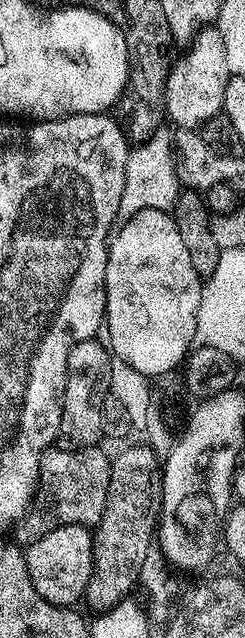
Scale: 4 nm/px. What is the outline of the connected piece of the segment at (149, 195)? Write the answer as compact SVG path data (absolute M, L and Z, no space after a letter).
M162 126L153 132L151 138L136 145L129 153L124 164L123 192L120 195L117 220L120 223L129 221L132 217L145 209L163 209L172 211L181 183L177 176L176 155L173 146L174 131Z

